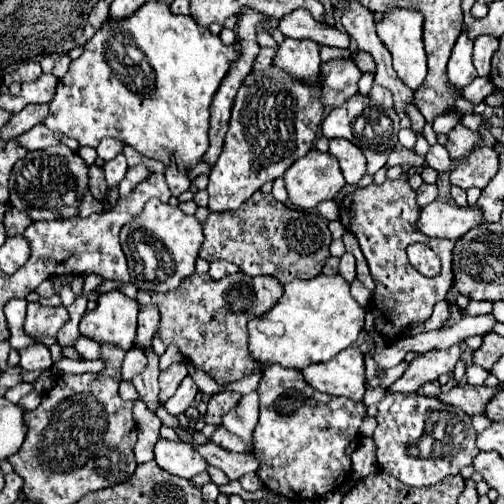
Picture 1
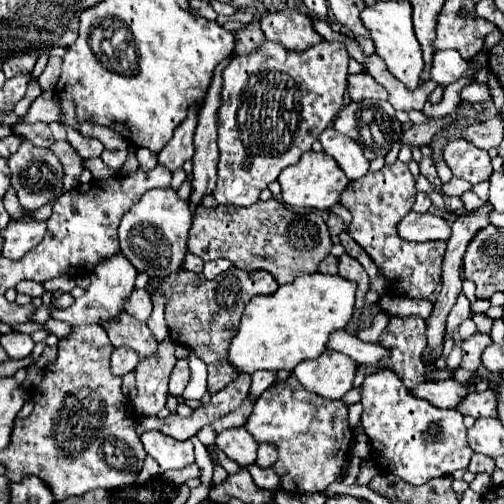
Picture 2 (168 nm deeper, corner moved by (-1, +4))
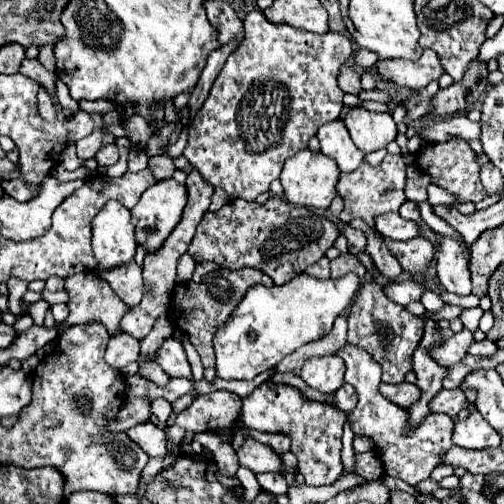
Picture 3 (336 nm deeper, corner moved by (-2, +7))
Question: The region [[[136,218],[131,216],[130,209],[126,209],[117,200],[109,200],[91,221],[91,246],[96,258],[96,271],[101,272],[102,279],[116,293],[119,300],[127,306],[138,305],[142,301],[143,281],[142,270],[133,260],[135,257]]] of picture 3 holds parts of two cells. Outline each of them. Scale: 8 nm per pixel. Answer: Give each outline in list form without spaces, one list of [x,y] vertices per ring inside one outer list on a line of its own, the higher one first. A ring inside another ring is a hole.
[[[109,200],[91,221],[96,271],[118,268],[135,257],[136,218],[117,200]]]
[[[135,260],[126,265],[119,265],[118,268],[101,271],[100,274],[123,304],[133,307],[142,301],[142,270]]]

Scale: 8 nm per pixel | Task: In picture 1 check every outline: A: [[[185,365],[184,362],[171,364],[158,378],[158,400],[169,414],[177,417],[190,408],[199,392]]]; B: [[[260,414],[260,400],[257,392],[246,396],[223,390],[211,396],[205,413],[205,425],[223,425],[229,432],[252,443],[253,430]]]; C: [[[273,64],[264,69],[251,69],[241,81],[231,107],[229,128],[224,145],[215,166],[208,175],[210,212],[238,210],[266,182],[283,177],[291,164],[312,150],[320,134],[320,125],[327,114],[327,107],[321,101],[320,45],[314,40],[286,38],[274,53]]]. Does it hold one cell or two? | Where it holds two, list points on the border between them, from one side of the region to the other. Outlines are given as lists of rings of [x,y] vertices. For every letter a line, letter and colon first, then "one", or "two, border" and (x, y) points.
A: two, border (187, 374), (175, 390), (162, 405)
B: two, border (242, 396), (222, 418), (222, 424)
C: two, border (273, 64), (302, 81), (312, 82), (318, 78)

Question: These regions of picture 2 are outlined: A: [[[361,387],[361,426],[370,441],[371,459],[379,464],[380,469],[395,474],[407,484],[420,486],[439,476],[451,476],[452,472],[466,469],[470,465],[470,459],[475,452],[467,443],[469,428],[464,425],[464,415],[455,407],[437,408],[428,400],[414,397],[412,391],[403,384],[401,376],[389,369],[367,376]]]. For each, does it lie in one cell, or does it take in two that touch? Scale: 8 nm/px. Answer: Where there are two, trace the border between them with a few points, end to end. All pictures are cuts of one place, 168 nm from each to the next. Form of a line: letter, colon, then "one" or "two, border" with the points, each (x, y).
A: one

